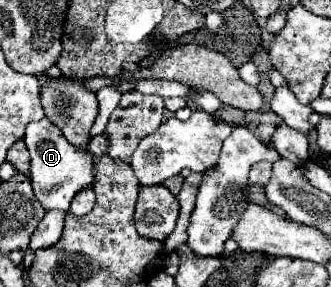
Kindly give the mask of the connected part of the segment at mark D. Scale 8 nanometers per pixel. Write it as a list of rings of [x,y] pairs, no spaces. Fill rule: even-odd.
[[[43,117],[41,121],[29,123],[23,139],[31,153],[31,183],[33,183],[35,197],[39,199],[39,203],[43,205],[45,211],[51,211],[51,209],[67,211],[75,193],[85,187],[91,187],[91,183],[93,183],[91,155],[75,149],[65,139],[61,129],[57,125],[53,125],[47,117]]]

